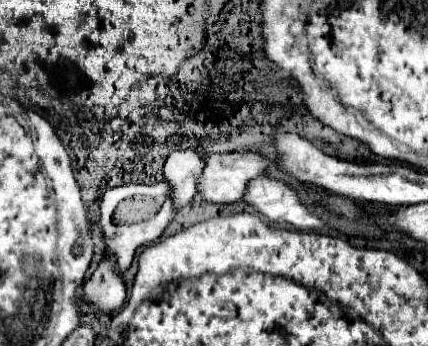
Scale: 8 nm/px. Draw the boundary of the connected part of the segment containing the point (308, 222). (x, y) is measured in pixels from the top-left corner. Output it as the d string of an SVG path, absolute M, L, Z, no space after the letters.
M259 176L251 180L243 200L271 222L291 224L297 230L323 228L323 222L307 210L297 192L277 178Z

